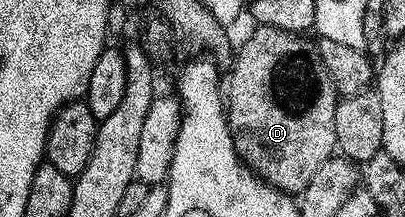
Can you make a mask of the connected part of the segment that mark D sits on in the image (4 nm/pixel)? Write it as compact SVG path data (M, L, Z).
M261 25L252 28L252 33L248 35L247 42L239 49L239 54L235 57L235 66L231 69L231 90L225 93L225 112L227 114L227 126L231 128L231 146L239 156L239 160L251 170L255 176L267 181L274 189L279 189L283 193L298 195L303 192L305 187L309 187L309 179L317 175L321 168L321 163L325 163L336 152L335 144L335 116L337 107L341 100L341 94L335 87L335 81L329 75L329 71L321 63L319 50L314 44L311 45L303 35L286 33L280 29L274 29L268 25Z

